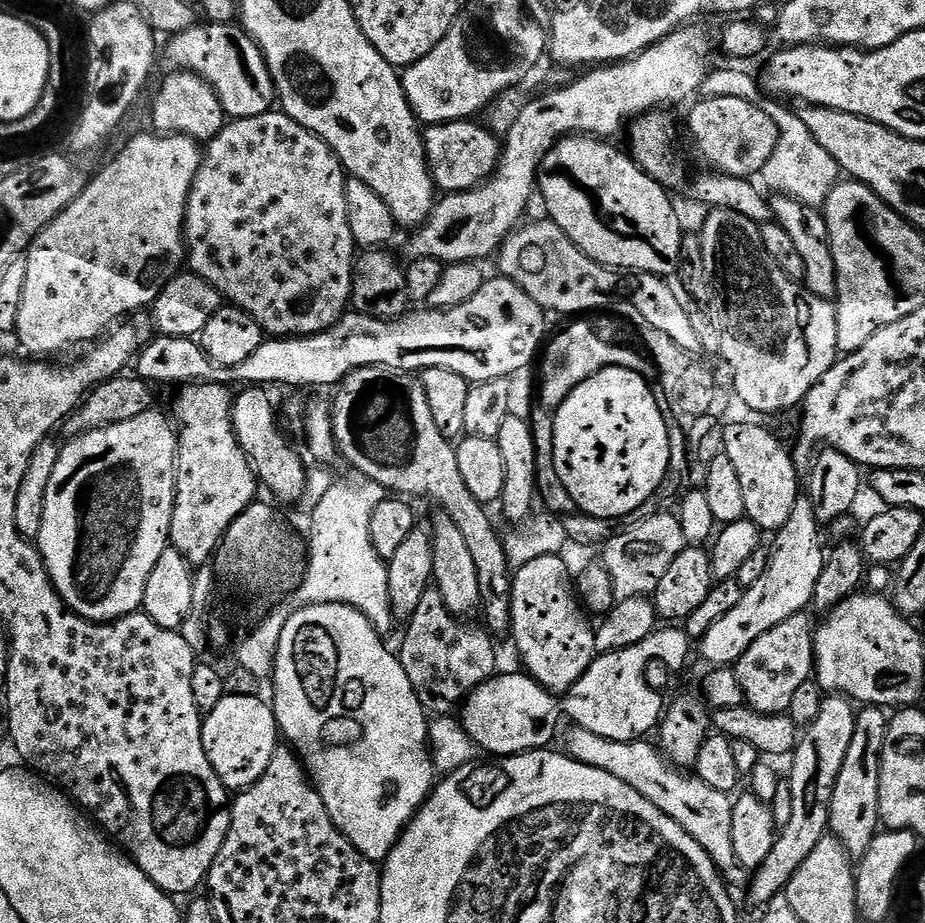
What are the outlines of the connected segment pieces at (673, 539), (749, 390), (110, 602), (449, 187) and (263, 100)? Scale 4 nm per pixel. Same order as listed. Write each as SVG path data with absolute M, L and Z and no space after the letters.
M654 514L626 532L615 533L602 550L602 563L610 574L617 601L643 597L655 593L658 582L670 563L687 547L677 515Z
M714 208L707 213L709 216L705 218L704 225L698 229L700 245L702 246L702 258L704 259L704 269L706 274L712 277L712 289L714 290L714 302L712 309L716 315L719 333L718 338L722 338L722 346L719 355L724 356L724 360L728 363L728 368L732 371L732 388L735 394L743 399L751 407L751 409L760 411L765 414L771 412L784 412L787 408L803 405L804 399L808 397L808 391L816 385L817 382L830 371L833 364L838 359L836 350L836 306L832 300L823 300L818 298L812 292L804 287L803 283L791 280L786 274L782 274L782 270L775 266L767 266L763 268L760 265L761 257L764 256L764 247L762 246L762 234L760 233L760 225L754 223L750 218L746 218L742 214L738 214L729 208Z
M149 410L138 415L137 418L127 419L126 422L114 423L105 428L95 428L71 437L67 441L68 445L65 443L61 447L58 463L54 465L54 474L50 474L50 486L46 486L46 510L42 510L42 530L38 537L40 556L48 567L48 577L52 579L52 585L56 587L57 594L63 598L68 607L73 608L78 615L87 620L107 622L141 611L146 578L150 578L150 570L154 570L158 558L162 558L164 551L170 547L168 531L176 496L176 433L169 417L165 413L162 415L156 411Z
M471 119L455 120L449 124L429 124L423 129L424 153L432 183L441 193L469 192L484 183L496 171L500 160L501 141L492 132Z
M197 22L171 37L167 43L171 67L192 72L212 85L214 94L218 94L218 102L222 102L225 117L233 120L254 118L258 114L266 114L273 107L274 89L270 70L266 66L262 50L243 27L235 23Z

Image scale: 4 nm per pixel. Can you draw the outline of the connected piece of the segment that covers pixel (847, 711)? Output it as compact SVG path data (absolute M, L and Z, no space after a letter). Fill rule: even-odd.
M828 694L820 701L818 714L812 723L803 729L798 743L791 753L792 773L786 776L790 788L791 819L786 827L779 829L774 850L770 850L760 868L751 873L752 885L748 896L759 906L766 906L787 888L790 878L810 858L814 846L829 835L830 798L834 794L834 782L838 782L838 770L850 750L850 738L854 738L857 709L853 701L839 694Z

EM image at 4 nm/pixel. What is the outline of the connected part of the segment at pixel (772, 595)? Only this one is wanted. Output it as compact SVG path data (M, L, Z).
M801 498L790 513L786 526L782 526L771 537L766 571L754 586L744 589L742 602L730 610L706 634L699 637L700 652L712 666L732 666L750 650L750 646L766 630L774 630L786 618L805 611L814 598L814 586L824 569L825 549L820 549L820 532L822 526L814 518L814 506L808 499Z

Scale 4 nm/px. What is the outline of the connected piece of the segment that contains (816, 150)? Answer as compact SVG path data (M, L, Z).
M776 98L764 99L768 100L761 99L759 105L762 110L766 110L766 114L770 114L770 118L774 118L774 126L778 126L778 144L774 146L774 154L770 154L766 166L762 166L758 174L759 179L764 179L763 187L769 193L788 196L808 208L823 209L826 198L830 198L830 190L834 190L834 186L842 179L838 162L834 162L834 158L830 158L827 150L814 139L814 134L806 130L791 107L783 108L780 105L783 103Z

